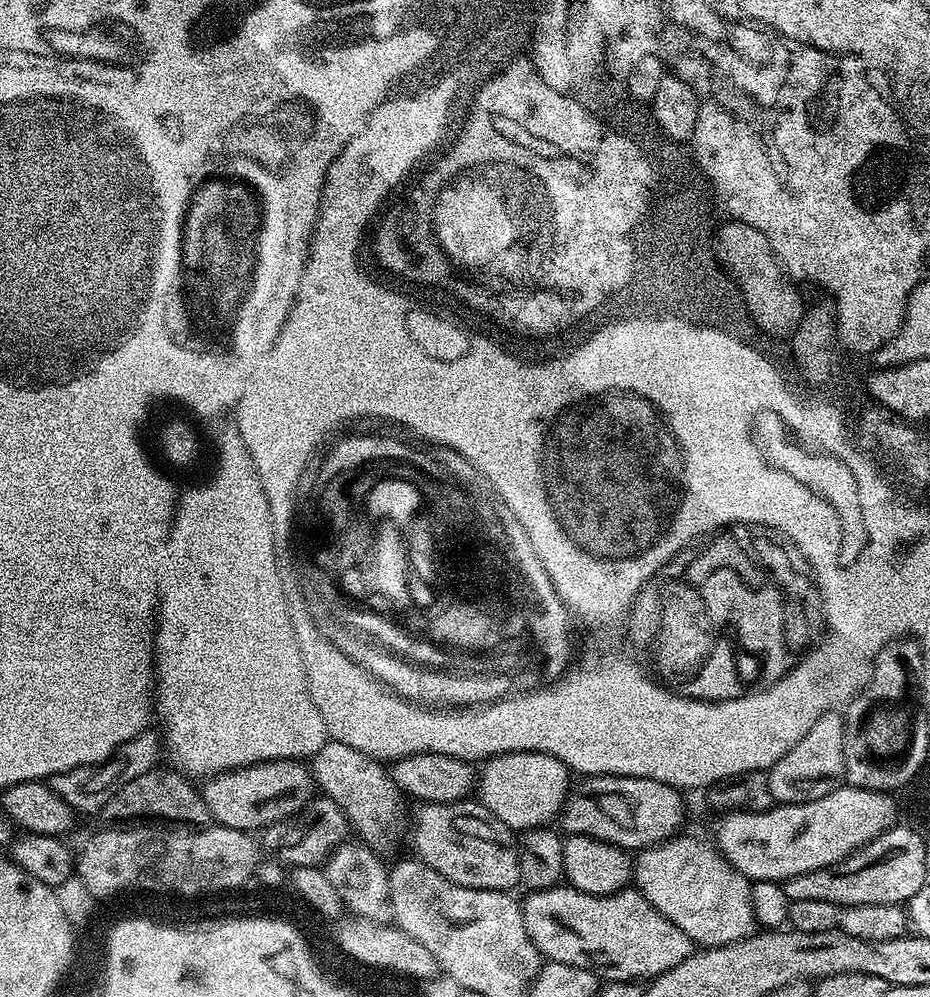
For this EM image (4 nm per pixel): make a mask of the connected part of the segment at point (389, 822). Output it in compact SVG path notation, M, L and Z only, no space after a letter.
M329 739L311 757L310 767L313 777L318 785L319 791L330 799L344 812L348 820L351 831L356 832L361 841L368 845L377 853L385 854L400 840L400 835L406 832L406 812L404 816L405 797L402 795L400 787L392 780L392 773L381 761L373 756L362 754L362 750L354 750L354 746L343 744L334 739Z

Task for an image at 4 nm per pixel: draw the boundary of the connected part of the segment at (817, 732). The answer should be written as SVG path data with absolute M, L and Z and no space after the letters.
M839 711L822 714L783 758L767 769L770 794L776 804L805 804L841 787L844 780L844 718Z

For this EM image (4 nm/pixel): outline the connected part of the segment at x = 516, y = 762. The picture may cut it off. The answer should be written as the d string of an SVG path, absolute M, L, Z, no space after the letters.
M507 752L483 761L478 772L478 800L491 816L517 833L542 828L551 825L560 815L570 791L568 776L570 769L550 754Z

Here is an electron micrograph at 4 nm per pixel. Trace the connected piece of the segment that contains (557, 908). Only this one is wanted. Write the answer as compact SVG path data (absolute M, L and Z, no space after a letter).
M555 886L529 891L526 896L522 900L526 934L541 957L582 966L605 981L651 981L678 966L678 962L694 951L692 939L682 934L670 918L658 914L638 890L621 890L613 896L591 896L571 886Z

